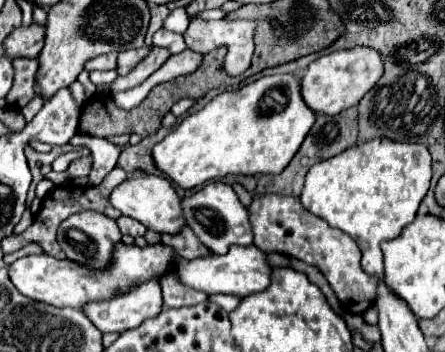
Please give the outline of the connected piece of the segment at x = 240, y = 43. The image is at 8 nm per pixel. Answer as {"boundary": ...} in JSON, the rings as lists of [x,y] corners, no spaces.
{"boundary":[[[192,19],[188,31],[184,33],[184,39],[186,39],[188,49],[202,55],[216,49],[218,45],[226,45],[228,53],[224,57],[224,71],[234,77],[234,75],[244,73],[250,67],[252,53],[254,53],[254,41],[252,41],[254,27],[256,25],[252,21],[196,21]]]}

